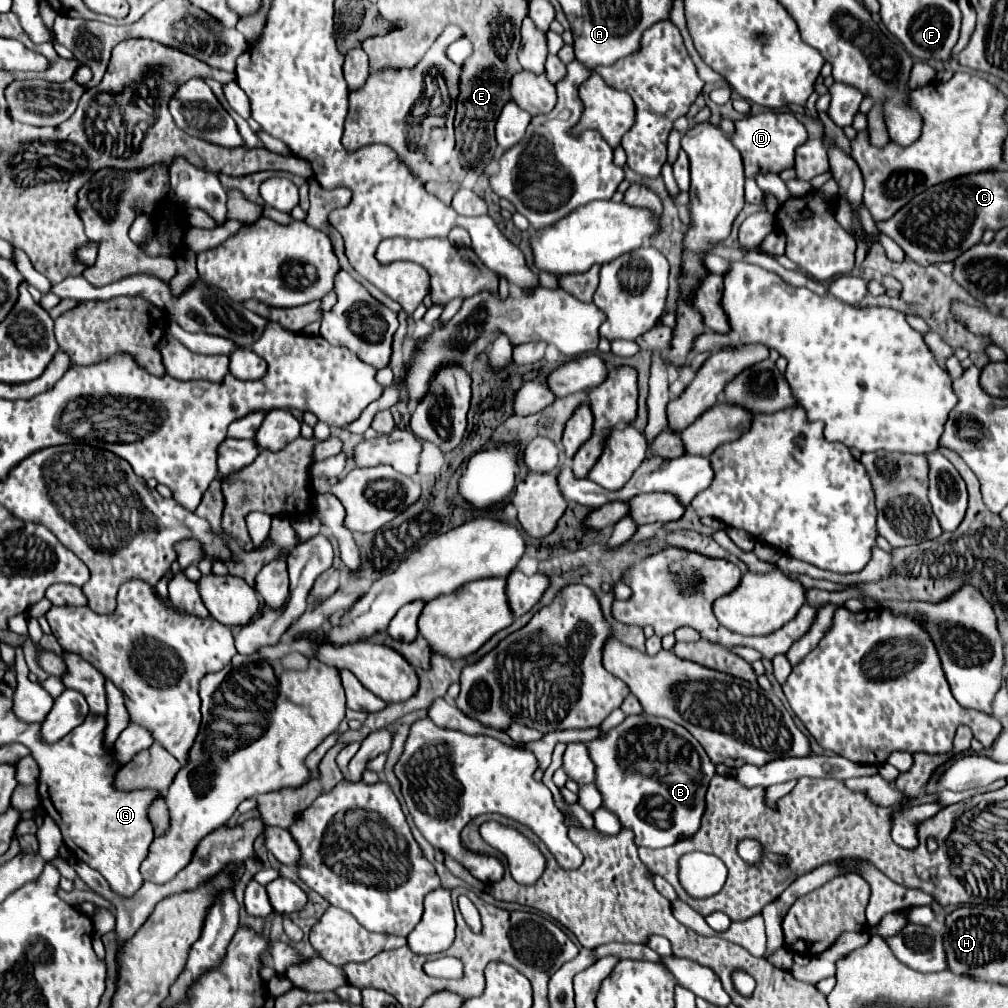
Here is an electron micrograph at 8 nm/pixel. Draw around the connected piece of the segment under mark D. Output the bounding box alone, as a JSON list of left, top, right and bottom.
[728,112,808,178]

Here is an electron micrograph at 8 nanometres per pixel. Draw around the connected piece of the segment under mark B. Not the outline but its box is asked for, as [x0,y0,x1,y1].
[588,714,716,848]

